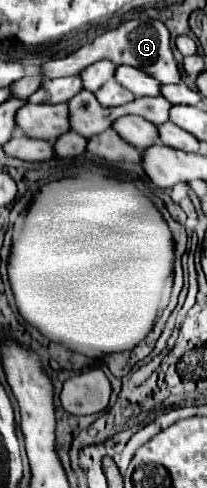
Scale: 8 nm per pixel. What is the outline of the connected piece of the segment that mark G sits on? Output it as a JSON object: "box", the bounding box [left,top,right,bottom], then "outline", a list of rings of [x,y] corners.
{"box":[39,16,181,84],"outline":[[[141,16],[137,20],[129,20],[125,24],[121,24],[119,28],[105,32],[103,36],[95,38],[91,44],[75,50],[73,54],[61,58],[61,60],[51,60],[47,64],[41,66],[39,74],[45,78],[53,78],[53,76],[71,76],[73,72],[81,74],[89,64],[99,62],[99,60],[111,60],[117,66],[119,64],[127,64],[127,66],[135,66],[139,70],[143,70],[145,74],[153,76],[155,80],[163,82],[163,84],[177,84],[181,80],[181,72],[177,68],[177,62],[173,58],[173,50],[171,50],[171,42],[169,42],[169,32],[165,28],[163,22],[159,20],[149,20],[147,16]]]}

